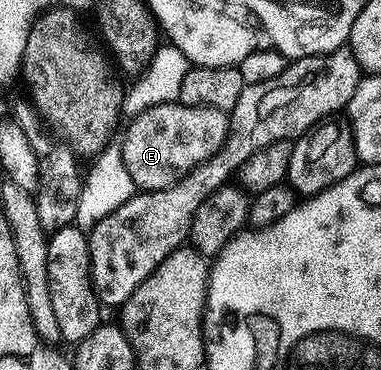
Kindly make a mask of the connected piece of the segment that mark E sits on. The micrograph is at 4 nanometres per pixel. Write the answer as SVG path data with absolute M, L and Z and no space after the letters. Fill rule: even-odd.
M179 100L160 103L150 107L128 121L128 130L124 133L124 142L119 142L125 170L130 173L135 188L140 191L165 189L175 185L206 159L210 159L222 147L228 134L228 114L210 107L190 107L181 105Z

